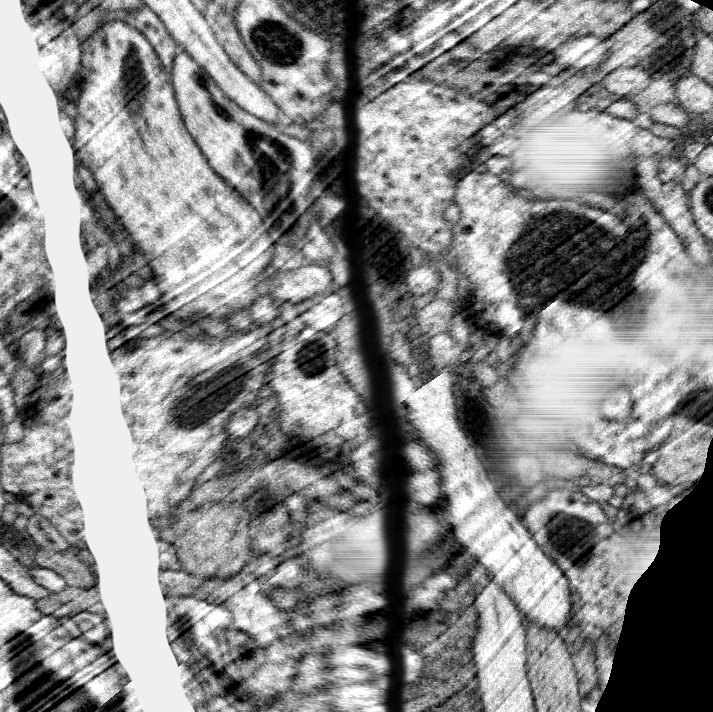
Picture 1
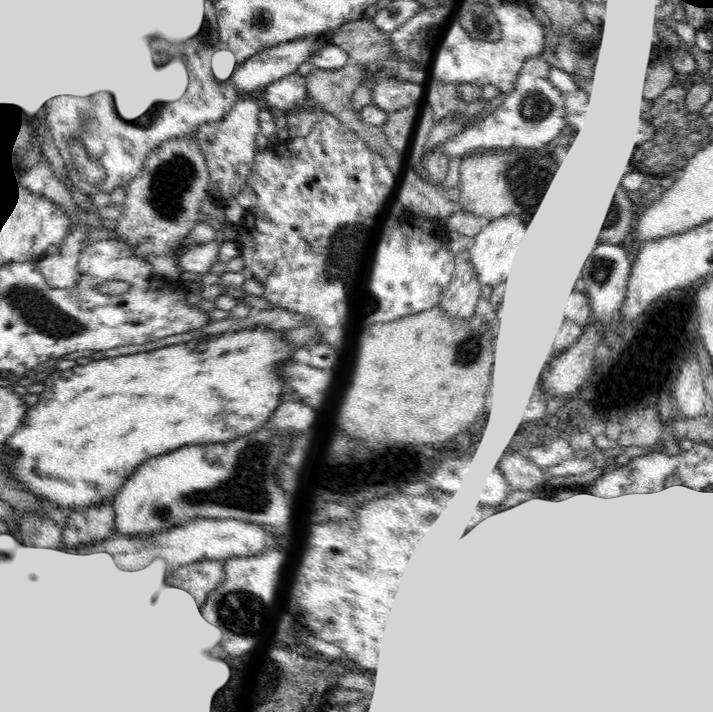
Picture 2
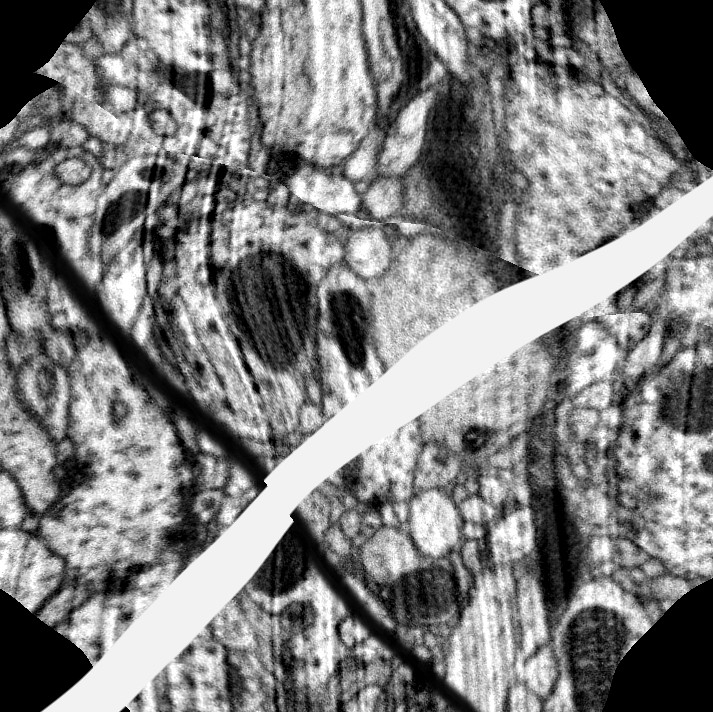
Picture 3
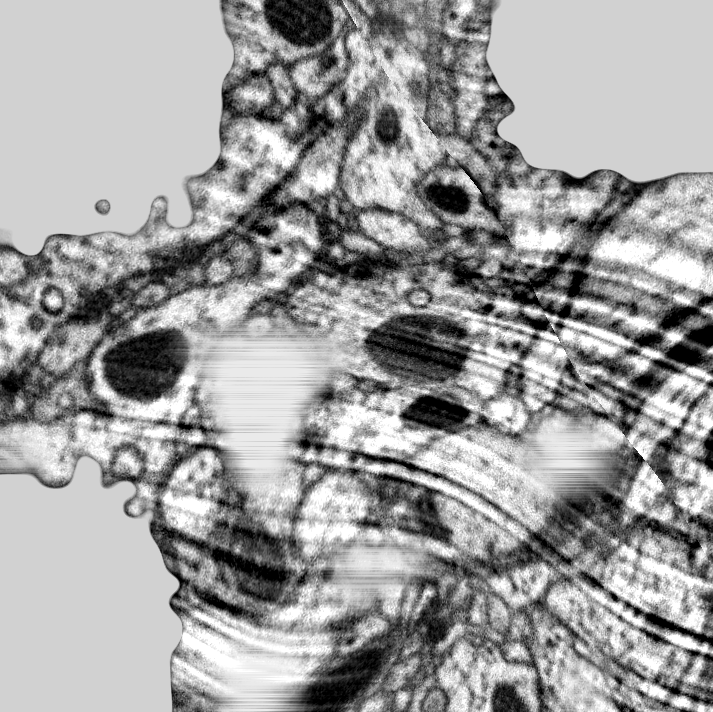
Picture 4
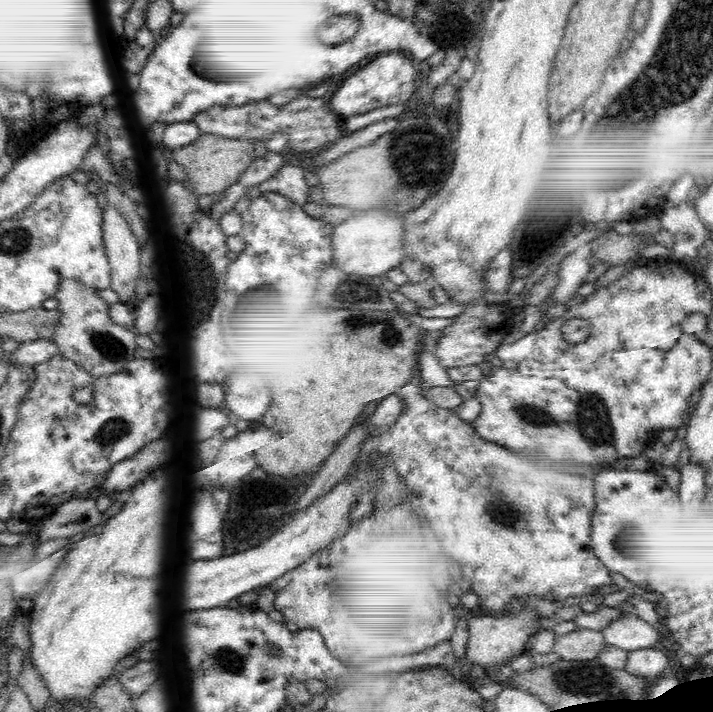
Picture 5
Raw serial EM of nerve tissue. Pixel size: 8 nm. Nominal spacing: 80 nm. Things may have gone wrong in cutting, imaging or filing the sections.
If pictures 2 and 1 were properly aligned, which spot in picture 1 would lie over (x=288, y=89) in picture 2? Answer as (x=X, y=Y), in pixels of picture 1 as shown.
(x=20, y=543)

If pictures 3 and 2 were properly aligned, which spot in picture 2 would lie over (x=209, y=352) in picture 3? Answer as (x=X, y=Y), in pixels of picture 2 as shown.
(x=320, y=181)

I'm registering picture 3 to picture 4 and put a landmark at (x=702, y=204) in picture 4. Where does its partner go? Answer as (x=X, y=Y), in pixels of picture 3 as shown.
(x=293, y=16)

